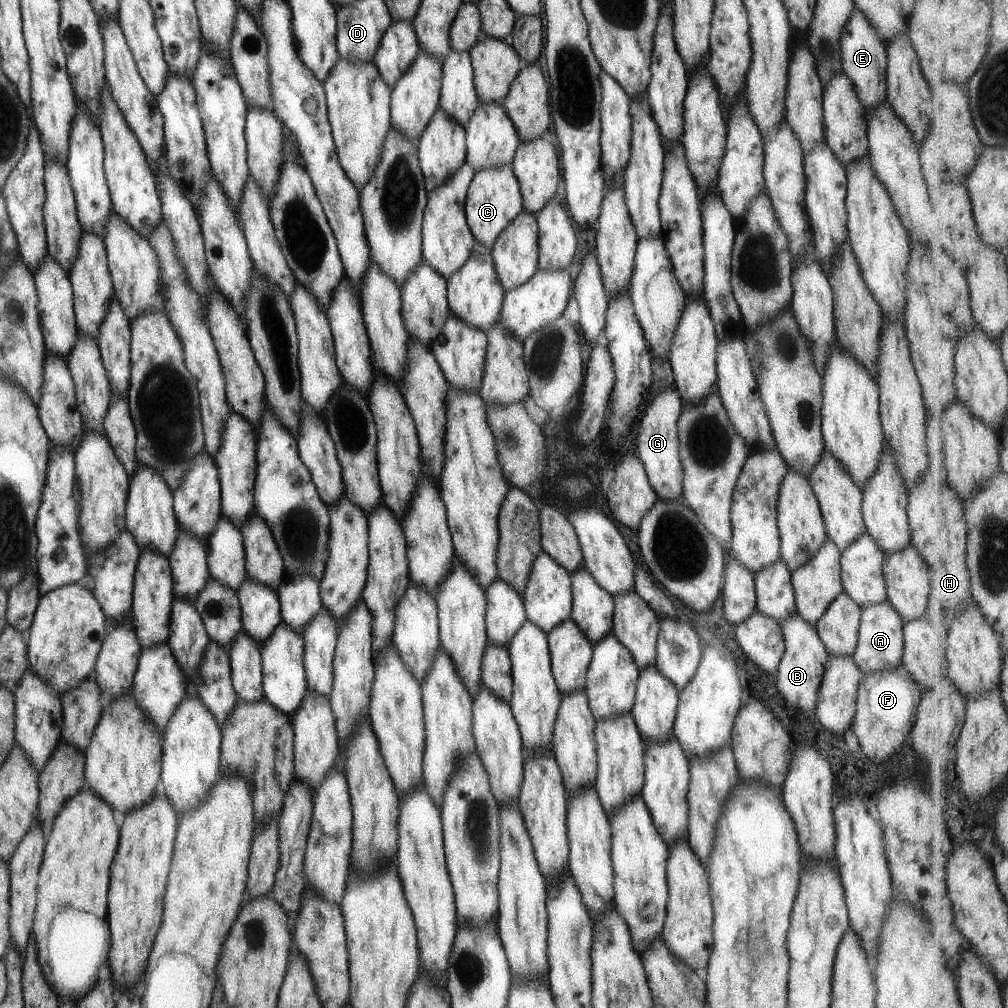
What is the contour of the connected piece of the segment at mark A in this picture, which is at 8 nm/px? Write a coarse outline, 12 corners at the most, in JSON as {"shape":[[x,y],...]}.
{"shape":[[860,608],[850,659],[863,672],[902,665],[901,616]]}

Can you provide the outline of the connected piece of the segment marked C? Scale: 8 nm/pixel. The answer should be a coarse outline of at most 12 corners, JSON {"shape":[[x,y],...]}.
{"shape":[[512,165],[475,172],[463,206],[474,240],[491,248],[521,212]]}

